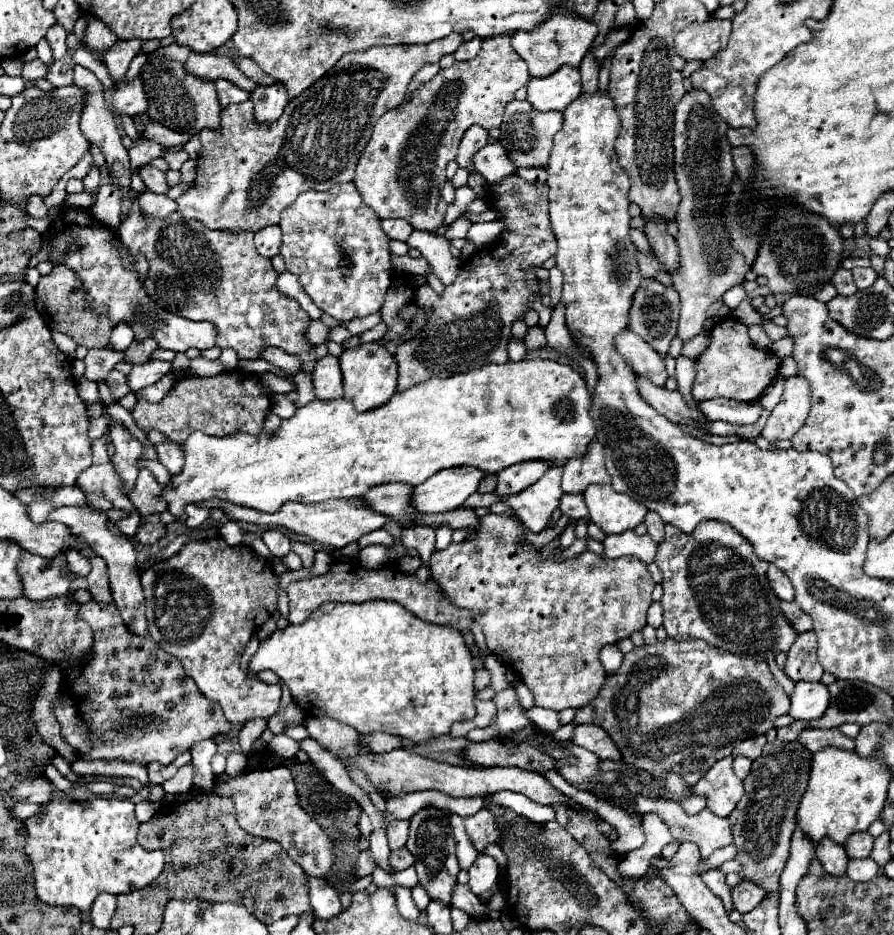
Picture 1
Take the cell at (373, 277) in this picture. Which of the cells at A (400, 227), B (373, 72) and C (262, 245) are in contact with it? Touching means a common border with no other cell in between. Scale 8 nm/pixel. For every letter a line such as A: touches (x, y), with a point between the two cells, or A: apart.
A: touches (384, 231)
B: touches (307, 191)
C: touches (281, 237)

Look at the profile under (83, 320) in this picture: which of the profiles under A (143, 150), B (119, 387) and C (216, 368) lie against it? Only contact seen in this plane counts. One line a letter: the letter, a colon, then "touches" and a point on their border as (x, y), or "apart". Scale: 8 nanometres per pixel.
A: apart
B: apart
C: apart

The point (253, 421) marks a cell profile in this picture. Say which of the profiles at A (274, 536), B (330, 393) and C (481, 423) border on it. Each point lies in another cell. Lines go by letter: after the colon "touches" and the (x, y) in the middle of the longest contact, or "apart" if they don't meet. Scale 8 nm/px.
A: apart
B: apart
C: touches (221, 435)

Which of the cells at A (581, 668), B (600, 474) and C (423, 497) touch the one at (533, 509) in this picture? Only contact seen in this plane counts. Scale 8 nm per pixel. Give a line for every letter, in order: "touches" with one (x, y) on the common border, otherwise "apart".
A: touches (519, 519)
B: touches (560, 480)
C: touches (468, 497)

